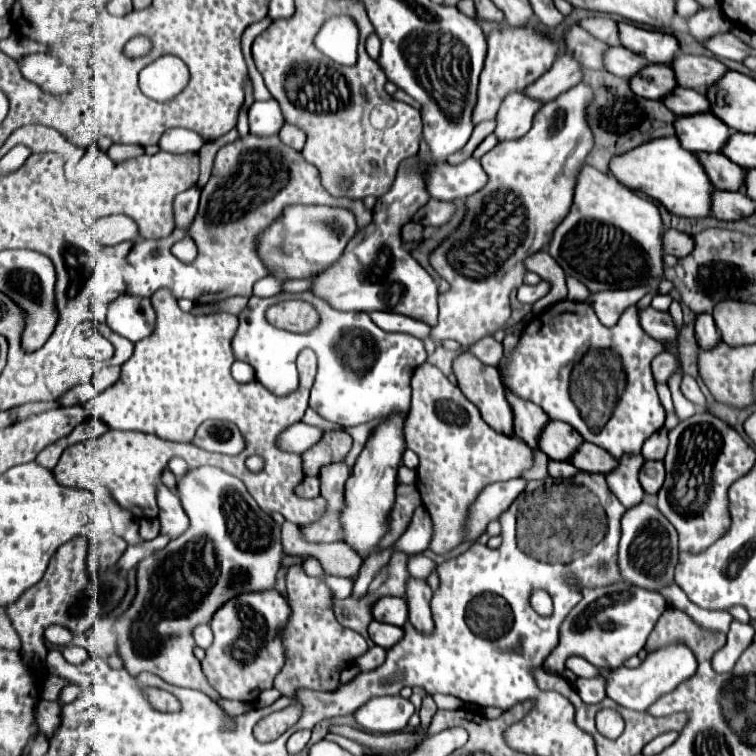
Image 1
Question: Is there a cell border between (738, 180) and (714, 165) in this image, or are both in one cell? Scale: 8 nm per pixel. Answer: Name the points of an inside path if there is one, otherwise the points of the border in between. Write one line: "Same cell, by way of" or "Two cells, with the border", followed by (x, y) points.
Same cell, by way of (725, 169)

